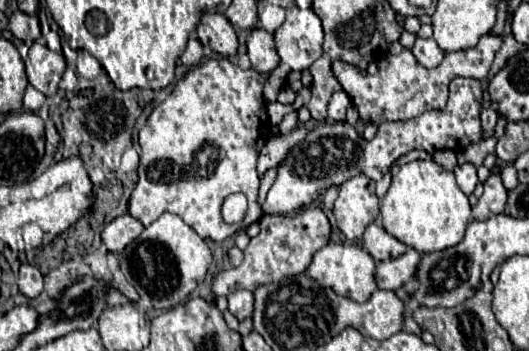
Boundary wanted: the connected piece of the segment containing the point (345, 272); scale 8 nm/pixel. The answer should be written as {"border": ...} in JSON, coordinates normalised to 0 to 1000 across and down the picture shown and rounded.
{"border":[[[620,692],[594,726],[594,744],[578,778],[590,795],[597,795],[609,818],[628,818],[639,840],[658,840],[662,852],[669,852],[677,863],[692,863],[699,852],[699,840],[715,823],[707,772],[711,772],[711,744],[684,704]]]}

